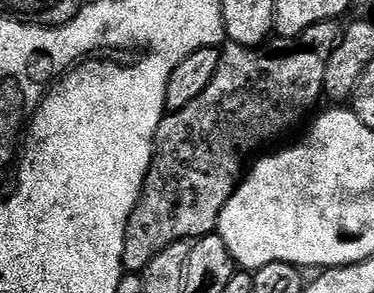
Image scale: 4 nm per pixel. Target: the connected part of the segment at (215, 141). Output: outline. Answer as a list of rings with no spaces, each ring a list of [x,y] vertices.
[[[333,20],[306,28],[299,38],[280,38],[263,46],[228,42],[220,50],[218,72],[214,72],[214,80],[210,80],[206,92],[202,92],[198,100],[190,100],[186,108],[165,113],[164,119],[158,124],[154,157],[148,175],[144,177],[140,199],[136,201],[136,207],[132,209],[126,224],[122,248],[125,271],[144,271],[150,260],[154,260],[162,248],[170,248],[170,244],[191,243],[195,239],[205,238],[207,234],[217,233],[222,208],[226,208],[230,196],[234,196],[240,186],[250,159],[259,155],[267,142],[276,142],[283,134],[290,133],[322,102],[326,64],[340,42],[341,33],[341,23]]]

